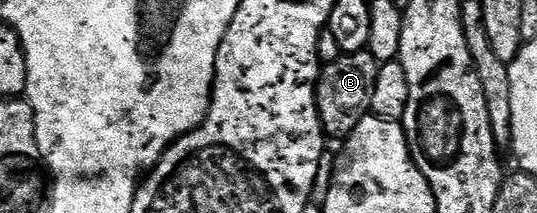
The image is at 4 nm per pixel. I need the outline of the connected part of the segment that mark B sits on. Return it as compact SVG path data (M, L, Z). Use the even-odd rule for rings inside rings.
M368 49L354 54L342 54L334 62L326 62L317 76L317 111L321 117L321 129L330 139L348 138L353 129L371 111L371 96L375 92L375 80L381 63L371 56Z

